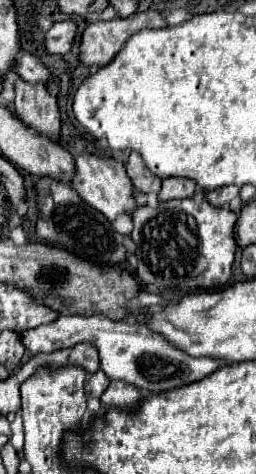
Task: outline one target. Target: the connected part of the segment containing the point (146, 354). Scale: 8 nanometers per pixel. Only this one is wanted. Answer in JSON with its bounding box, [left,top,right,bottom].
[19,315,218,393]

